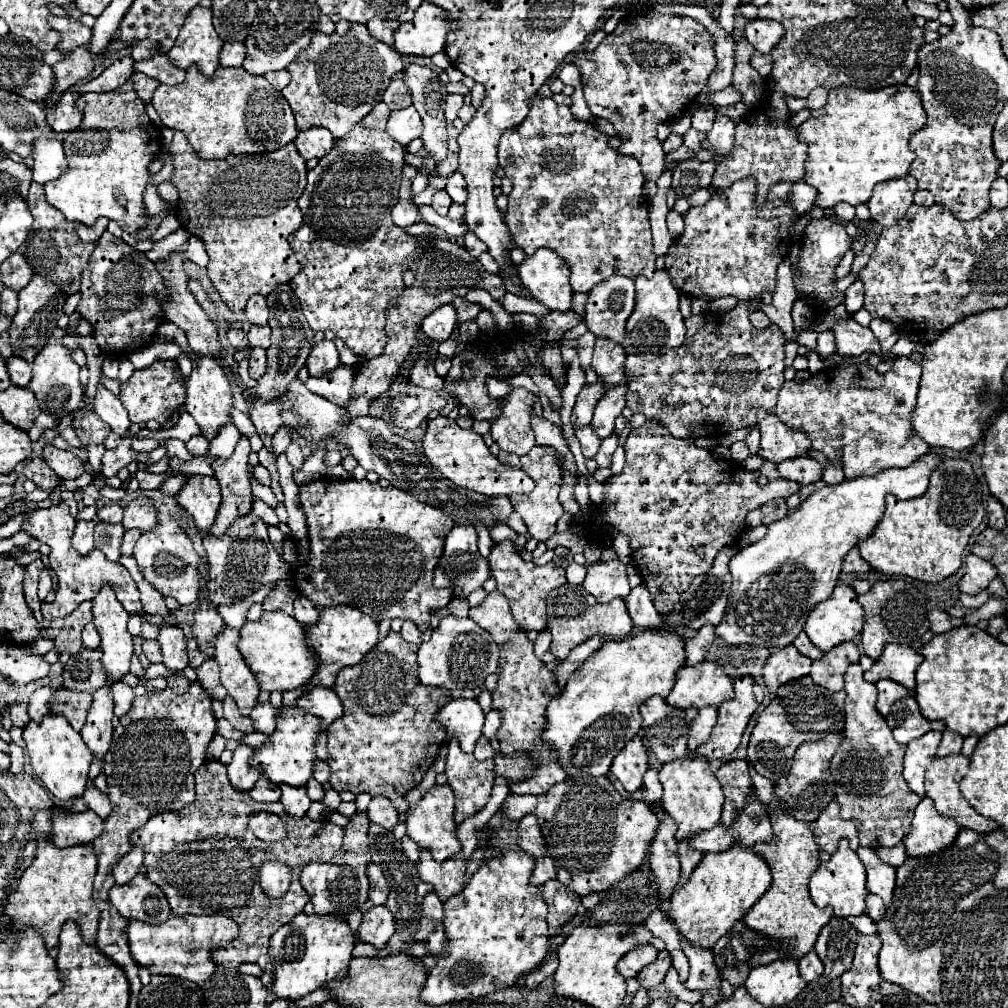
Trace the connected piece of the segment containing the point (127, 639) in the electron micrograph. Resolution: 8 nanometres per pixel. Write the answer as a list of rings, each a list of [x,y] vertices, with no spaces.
[[[103,587],[93,599],[93,617],[101,635],[101,669],[109,681],[121,681],[129,673],[133,637],[127,631],[129,613],[121,607],[111,587]]]

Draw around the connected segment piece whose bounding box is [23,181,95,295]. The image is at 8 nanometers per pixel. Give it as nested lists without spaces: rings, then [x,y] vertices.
[[[33,181],[25,201],[27,201],[27,207],[29,207],[31,215],[33,215],[33,227],[29,231],[29,239],[23,245],[23,251],[25,251],[23,255],[25,255],[27,263],[31,265],[31,271],[35,275],[47,277],[53,283],[57,283],[65,295],[77,293],[79,291],[79,283],[81,283],[81,273],[87,267],[95,245],[93,243],[83,243],[77,237],[75,225],[73,223],[65,223],[65,217],[57,209],[49,207],[49,203],[45,201],[43,185]]]

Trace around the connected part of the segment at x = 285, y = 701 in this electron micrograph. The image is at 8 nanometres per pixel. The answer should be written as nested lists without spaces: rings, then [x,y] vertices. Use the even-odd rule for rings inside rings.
[[[291,689],[291,691],[283,691],[282,693],[282,707],[293,708],[296,707],[296,701],[303,695],[303,689]]]

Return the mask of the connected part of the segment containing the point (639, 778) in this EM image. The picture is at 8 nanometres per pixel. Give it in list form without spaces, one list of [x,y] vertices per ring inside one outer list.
[[[635,735],[623,747],[623,751],[613,759],[611,771],[623,783],[627,793],[635,793],[643,783],[643,775],[645,775],[647,767],[649,767],[647,747],[645,747],[643,739],[639,735]]]

